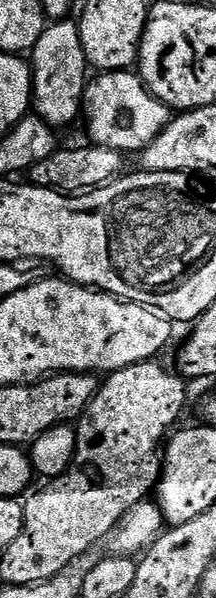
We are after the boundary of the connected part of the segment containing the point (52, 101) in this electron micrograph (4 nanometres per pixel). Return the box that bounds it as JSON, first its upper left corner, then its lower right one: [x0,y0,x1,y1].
[32,18,88,130]

